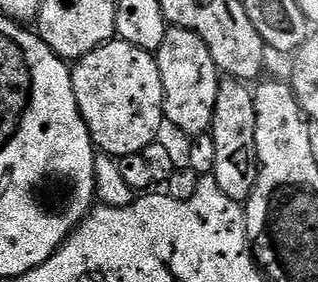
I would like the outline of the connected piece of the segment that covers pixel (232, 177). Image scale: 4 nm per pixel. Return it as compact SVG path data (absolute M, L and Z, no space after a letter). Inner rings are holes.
M224 77L217 88L217 104L213 104L213 120L209 131L213 140L213 148L217 148L217 160L215 161L215 182L229 196L229 200L243 204L251 197L255 185L259 179L259 161L255 155L255 141L257 140L257 111L253 108L255 99L252 87L238 78Z

